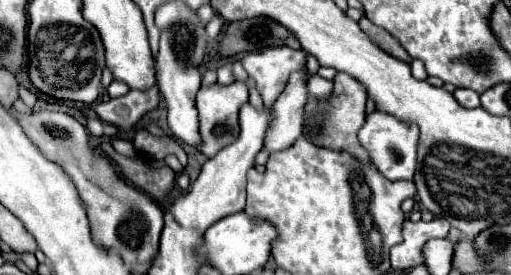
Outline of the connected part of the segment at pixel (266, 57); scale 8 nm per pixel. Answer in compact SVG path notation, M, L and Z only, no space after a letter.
M269 47L261 53L249 53L241 61L249 77L257 81L263 103L271 107L283 91L289 75L297 71L297 67L305 65L305 51L291 47Z

